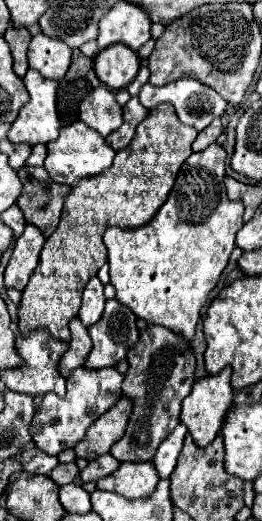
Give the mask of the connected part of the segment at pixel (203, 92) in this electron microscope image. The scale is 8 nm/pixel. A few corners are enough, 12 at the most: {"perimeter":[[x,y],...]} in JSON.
{"perimeter":[[191,78],[145,84],[147,110],[165,102],[183,124],[205,130],[227,108],[213,88]]}

